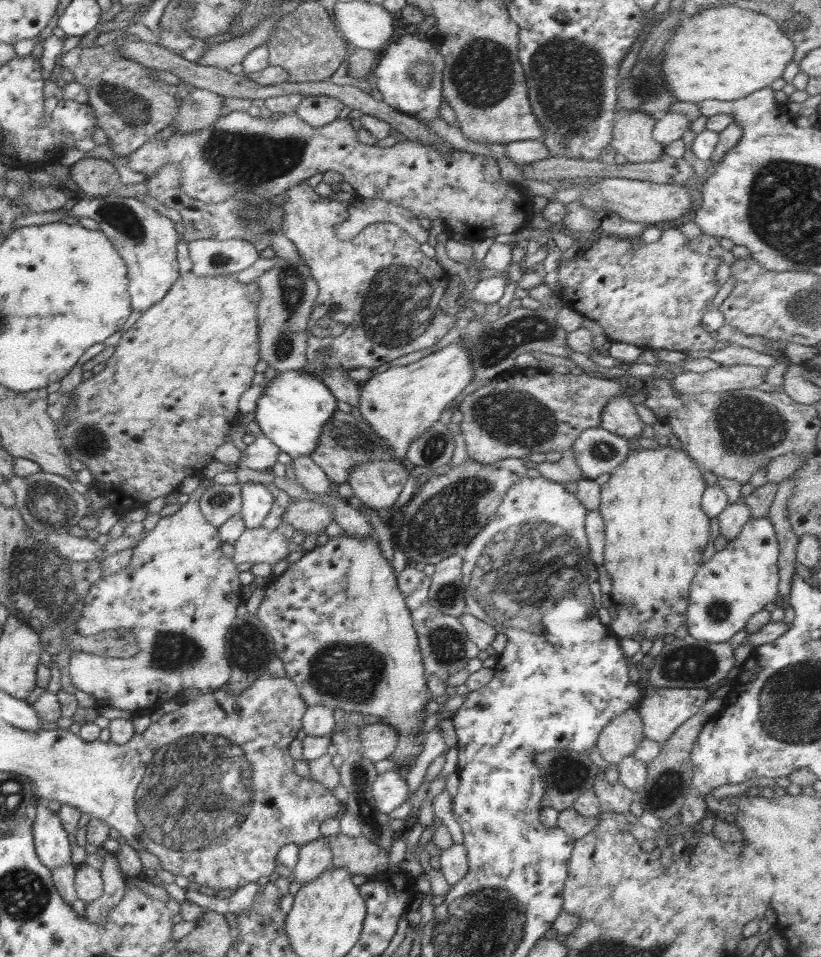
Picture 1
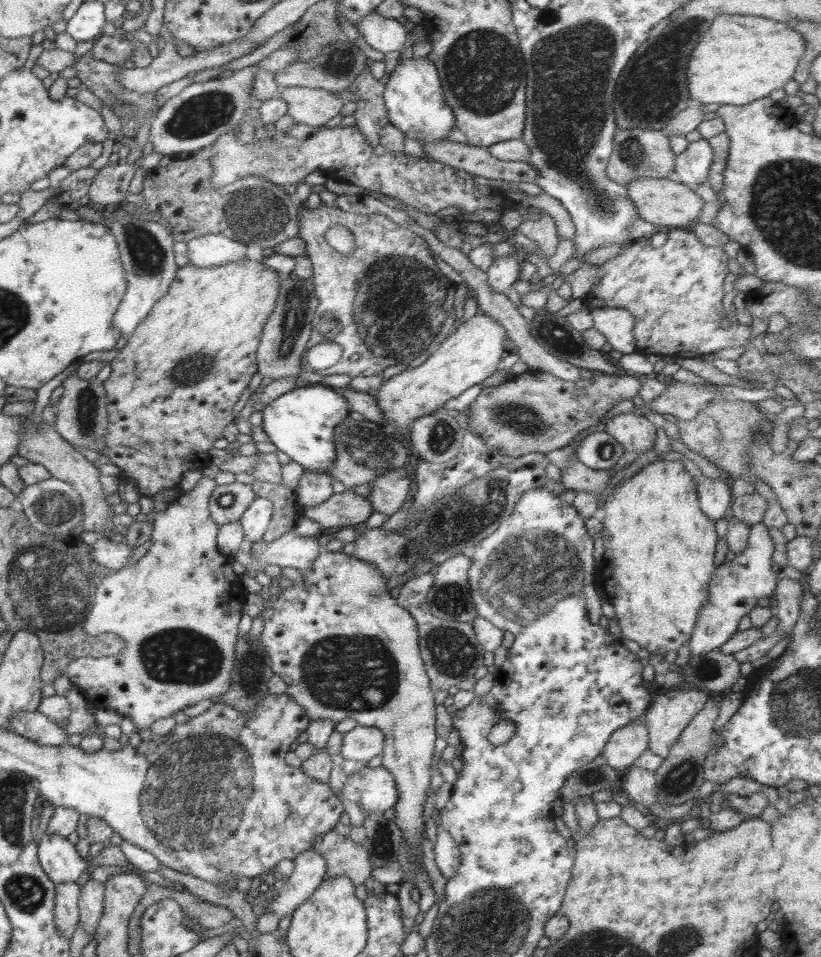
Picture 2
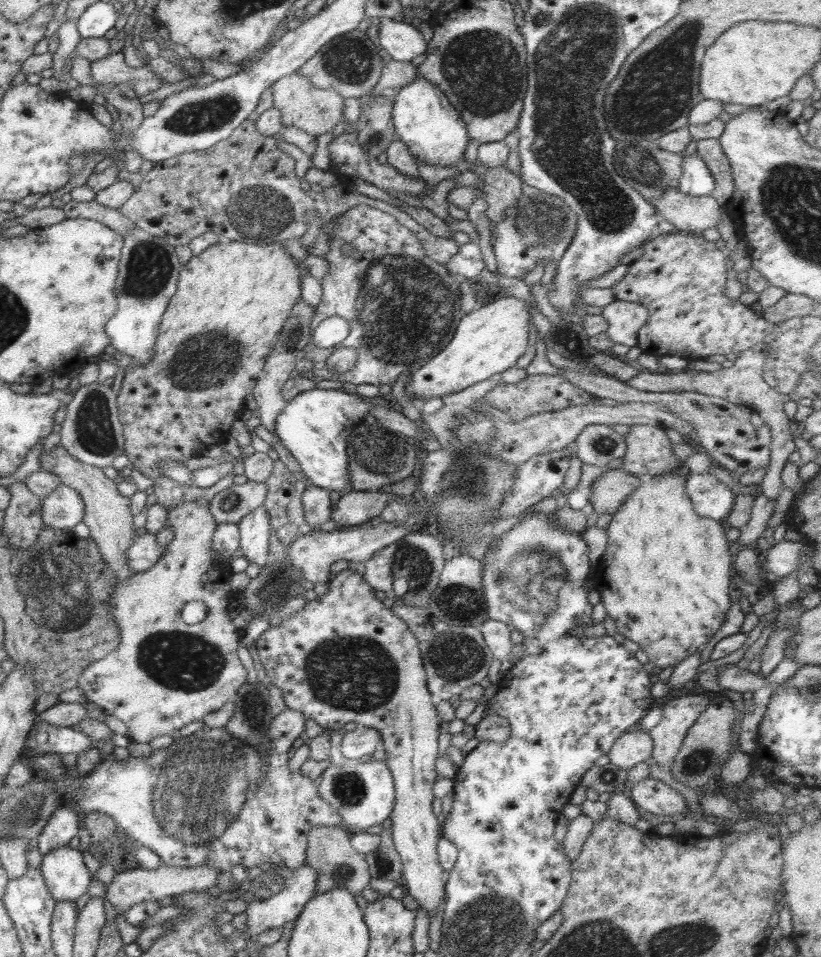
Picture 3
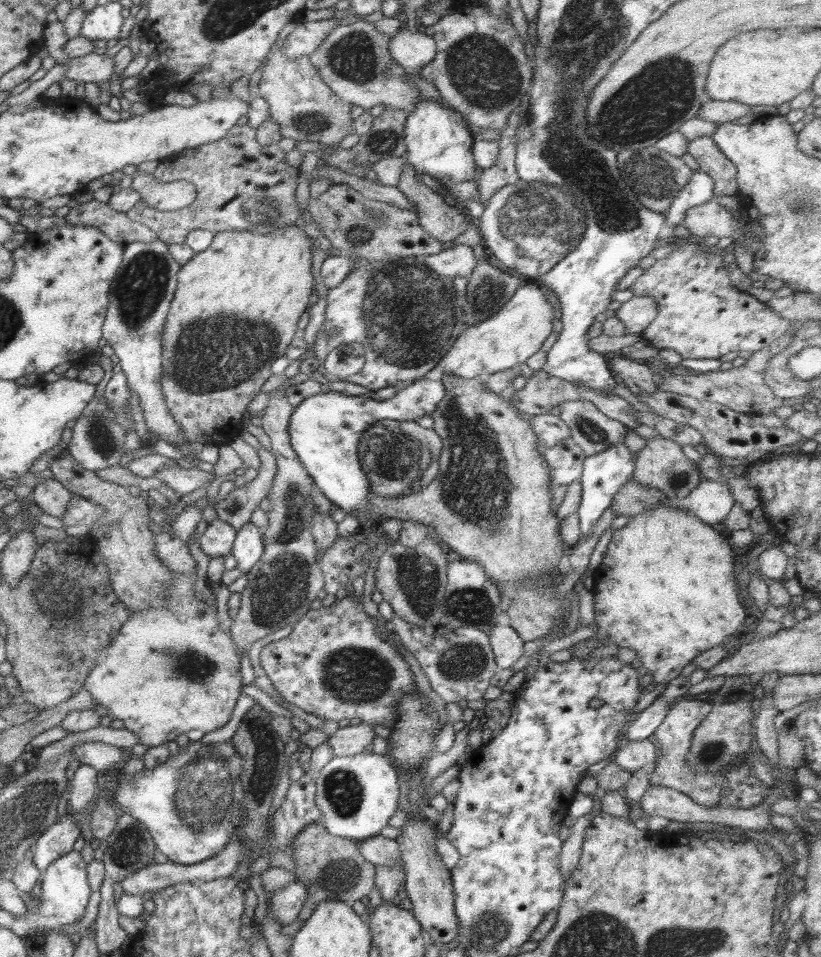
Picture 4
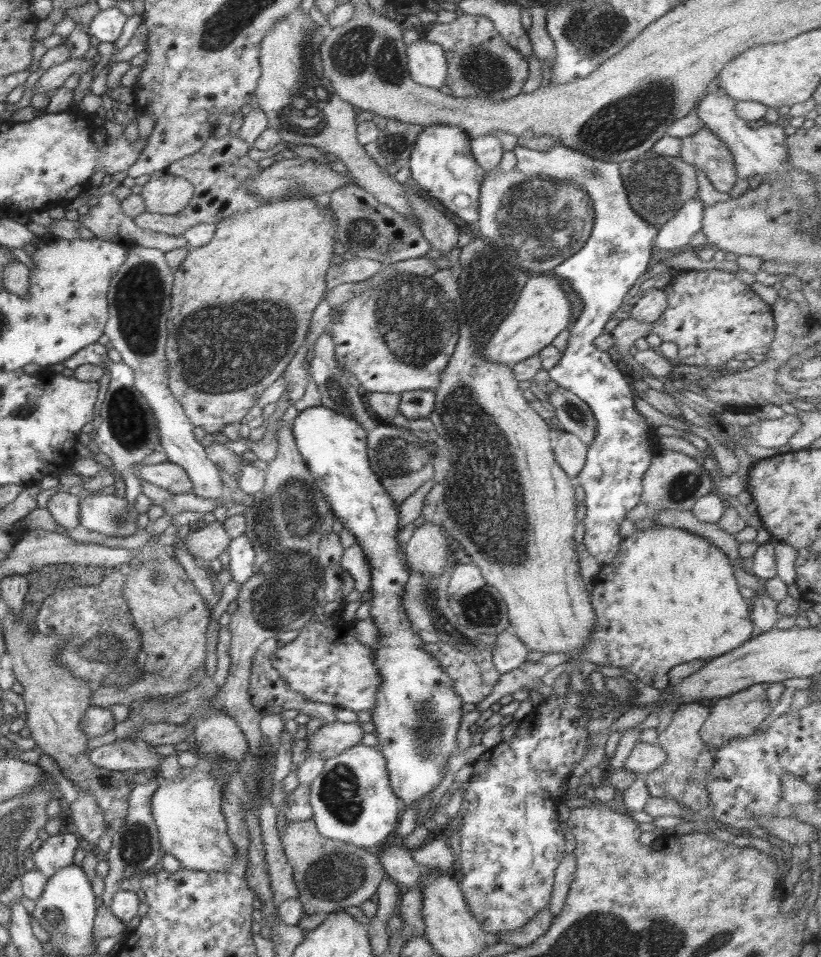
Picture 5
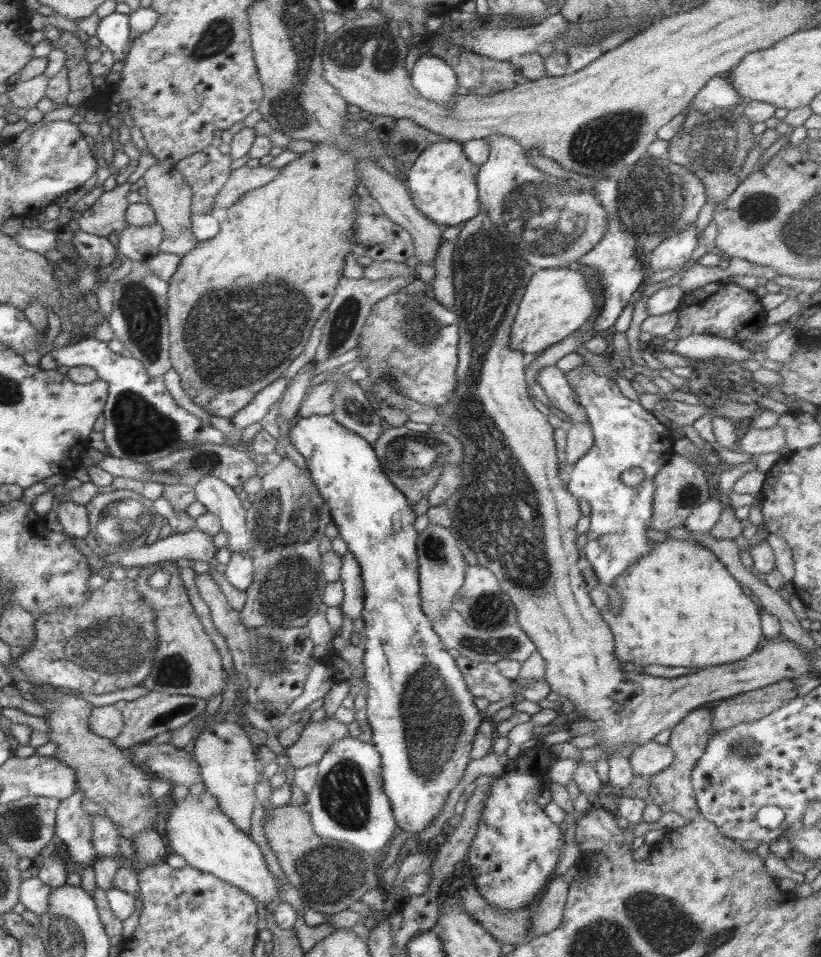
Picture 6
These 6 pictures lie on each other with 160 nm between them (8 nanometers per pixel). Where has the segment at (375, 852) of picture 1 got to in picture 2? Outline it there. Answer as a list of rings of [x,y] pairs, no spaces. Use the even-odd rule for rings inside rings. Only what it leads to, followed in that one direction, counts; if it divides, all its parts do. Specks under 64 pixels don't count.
[[[334,830],[318,835],[312,849],[327,862],[326,879],[346,875],[357,886],[364,884],[373,870],[366,849]]]

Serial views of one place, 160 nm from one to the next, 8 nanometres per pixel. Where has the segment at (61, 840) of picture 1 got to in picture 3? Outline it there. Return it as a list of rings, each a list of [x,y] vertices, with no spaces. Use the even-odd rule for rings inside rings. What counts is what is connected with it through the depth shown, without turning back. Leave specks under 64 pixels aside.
[[[69,846],[58,847],[42,856],[41,875],[54,904],[75,904],[76,900],[88,892],[92,879],[91,870],[83,861],[83,853]]]

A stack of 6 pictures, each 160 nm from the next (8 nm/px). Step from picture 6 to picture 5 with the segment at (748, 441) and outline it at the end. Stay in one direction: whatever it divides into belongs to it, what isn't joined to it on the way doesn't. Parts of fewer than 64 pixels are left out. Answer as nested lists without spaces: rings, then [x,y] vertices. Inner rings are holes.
[[[785,415],[778,420],[764,420],[758,424],[758,434],[753,436],[751,442],[774,448],[788,444],[790,438],[800,430],[800,418],[797,415]]]

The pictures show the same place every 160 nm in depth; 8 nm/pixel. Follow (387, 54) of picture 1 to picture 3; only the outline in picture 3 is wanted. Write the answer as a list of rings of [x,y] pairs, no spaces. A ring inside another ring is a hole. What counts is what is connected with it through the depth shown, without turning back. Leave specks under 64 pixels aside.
[[[423,77],[410,82],[408,86],[400,88],[393,102],[392,120],[398,133],[399,139],[408,147],[415,161],[430,164],[432,166],[452,166],[464,161],[464,151],[470,140],[467,131],[467,124],[463,121],[458,110],[450,104],[446,95],[436,86],[432,85]]]

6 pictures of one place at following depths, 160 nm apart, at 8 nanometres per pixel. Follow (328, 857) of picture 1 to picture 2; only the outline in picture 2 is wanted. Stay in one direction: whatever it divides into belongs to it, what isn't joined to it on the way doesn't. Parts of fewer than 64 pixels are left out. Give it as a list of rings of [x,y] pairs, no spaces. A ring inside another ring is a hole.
[[[308,849],[297,854],[293,862],[295,864],[294,872],[282,879],[283,885],[276,889],[275,900],[272,903],[261,903],[257,906],[258,915],[268,912],[278,915],[280,918],[292,916],[300,904],[304,904],[304,902],[308,901],[308,898],[312,897],[312,894],[327,876],[327,862],[314,849]]]

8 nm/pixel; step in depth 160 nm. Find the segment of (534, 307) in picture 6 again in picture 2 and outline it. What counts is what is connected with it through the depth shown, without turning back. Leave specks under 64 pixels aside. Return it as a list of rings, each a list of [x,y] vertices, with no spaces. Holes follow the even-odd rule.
[[[480,312],[472,316],[452,336],[441,342],[441,346],[420,367],[406,368],[381,382],[373,395],[386,422],[401,431],[410,432],[416,419],[436,413],[451,398],[486,380],[500,368],[501,361],[508,354],[505,348],[507,338],[506,329],[498,321]]]

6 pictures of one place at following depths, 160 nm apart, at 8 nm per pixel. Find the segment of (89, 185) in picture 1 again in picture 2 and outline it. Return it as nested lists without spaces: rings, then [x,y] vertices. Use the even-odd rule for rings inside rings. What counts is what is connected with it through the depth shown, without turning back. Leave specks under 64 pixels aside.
[[[142,158],[136,160],[136,163],[108,163],[100,168],[88,191],[91,205],[101,208],[107,204],[125,203],[130,180],[136,168],[140,167]]]

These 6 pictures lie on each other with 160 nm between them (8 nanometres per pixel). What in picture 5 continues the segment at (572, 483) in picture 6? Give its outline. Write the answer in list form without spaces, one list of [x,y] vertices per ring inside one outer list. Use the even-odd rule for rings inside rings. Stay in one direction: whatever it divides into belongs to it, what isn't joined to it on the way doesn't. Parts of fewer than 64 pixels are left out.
[[[558,141],[548,151],[517,145],[513,153],[517,158],[515,167],[524,174],[582,184],[595,212],[590,238],[576,254],[555,266],[551,273],[560,280],[568,279],[572,290],[582,298],[584,306],[582,314],[574,322],[574,328],[570,330],[568,348],[564,350],[559,364],[552,367],[548,374],[557,385],[586,402],[594,414],[596,435],[587,448],[585,465],[576,477],[585,492],[583,543],[598,564],[610,566],[624,539],[618,534],[618,526],[626,519],[626,513],[640,502],[642,477],[652,457],[663,448],[659,446],[660,438],[656,438],[654,428],[650,428],[645,417],[634,409],[635,386],[629,384],[627,377],[618,369],[615,353],[596,349],[593,341],[605,333],[605,326],[611,316],[621,310],[628,292],[648,270],[659,230],[631,208],[629,194],[616,162],[594,160],[582,152],[566,148]]]

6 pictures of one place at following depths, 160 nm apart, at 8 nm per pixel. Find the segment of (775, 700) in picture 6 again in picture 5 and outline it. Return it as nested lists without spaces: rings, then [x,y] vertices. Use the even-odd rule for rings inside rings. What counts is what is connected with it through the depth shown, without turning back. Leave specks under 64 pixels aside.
[[[753,684],[737,693],[729,694],[727,697],[720,697],[720,700],[710,708],[708,718],[702,724],[699,735],[712,753],[731,738],[740,740],[740,738],[748,738],[755,733],[758,724],[773,710],[767,699],[766,691],[766,684]]]

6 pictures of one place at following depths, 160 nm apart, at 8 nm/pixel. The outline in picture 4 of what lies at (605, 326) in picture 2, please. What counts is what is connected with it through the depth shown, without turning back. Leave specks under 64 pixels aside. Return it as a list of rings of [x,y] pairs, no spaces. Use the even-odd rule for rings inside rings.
[[[634,296],[628,302],[624,302],[616,310],[615,318],[618,318],[628,335],[642,333],[659,316],[659,305],[652,297]]]

